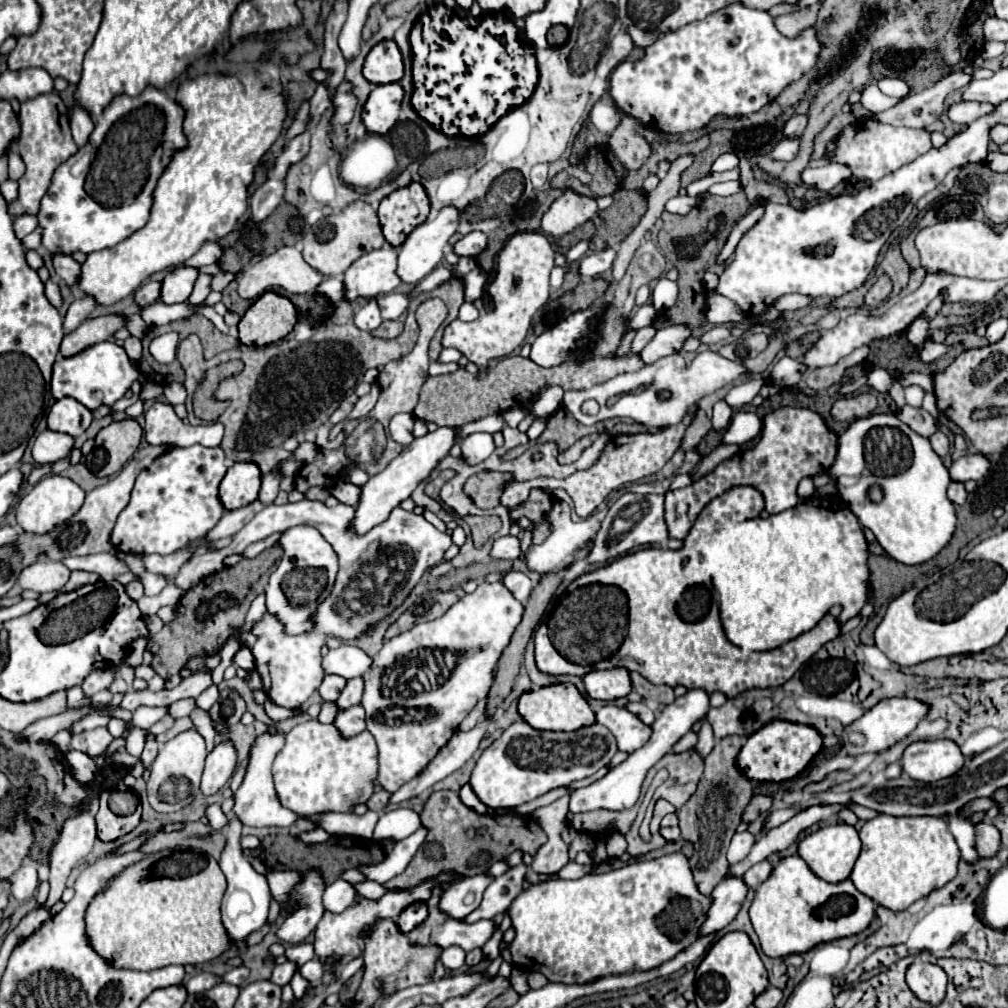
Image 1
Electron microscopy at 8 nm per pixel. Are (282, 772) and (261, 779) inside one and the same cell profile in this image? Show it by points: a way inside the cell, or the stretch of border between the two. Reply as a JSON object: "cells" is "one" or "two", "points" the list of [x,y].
{"cells":"two","points":[[286,735],[285,746],[277,753],[273,761],[272,776],[279,803],[293,811],[293,813],[300,815],[300,818]]}

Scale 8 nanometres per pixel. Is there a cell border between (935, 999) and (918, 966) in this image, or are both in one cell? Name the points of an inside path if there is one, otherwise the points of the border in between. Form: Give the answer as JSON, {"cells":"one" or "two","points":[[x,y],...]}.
{"cells":"one","points":[[927,994],[919,987]]}

